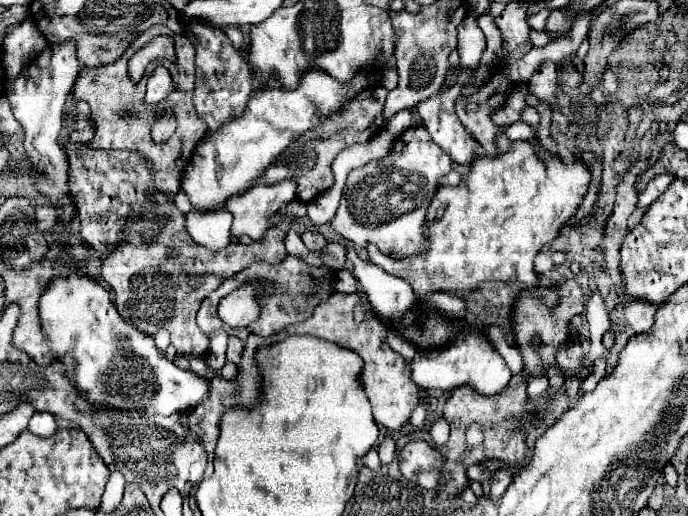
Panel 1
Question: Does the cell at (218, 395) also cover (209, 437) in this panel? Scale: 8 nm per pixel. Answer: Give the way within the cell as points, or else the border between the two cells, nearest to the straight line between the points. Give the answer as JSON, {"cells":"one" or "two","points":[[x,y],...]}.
{"cells":"one","points":[[211,416]]}

